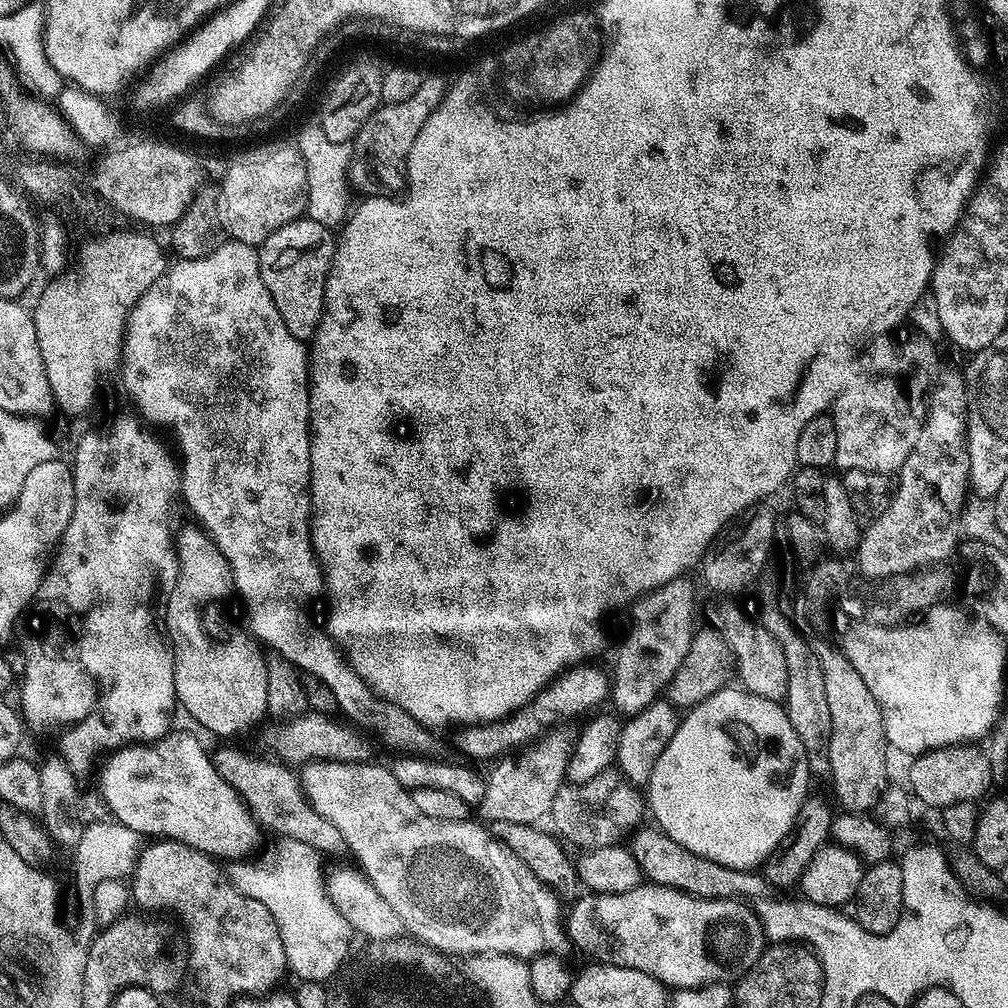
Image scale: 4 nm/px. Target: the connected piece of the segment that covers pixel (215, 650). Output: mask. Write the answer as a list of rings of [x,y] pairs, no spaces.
[[[199,526],[177,531],[174,551],[181,573],[176,589],[167,597],[167,635],[176,662],[176,699],[179,707],[185,708],[206,731],[216,736],[236,736],[265,719],[268,711],[265,653],[243,627],[208,624],[215,618],[220,603],[234,592],[230,566],[208,533]]]

